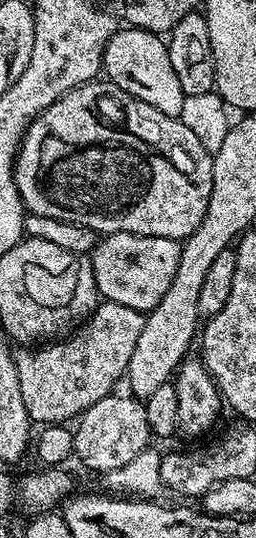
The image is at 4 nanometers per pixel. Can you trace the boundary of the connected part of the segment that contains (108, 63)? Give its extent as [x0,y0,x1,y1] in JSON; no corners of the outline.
[103,28,186,118]

